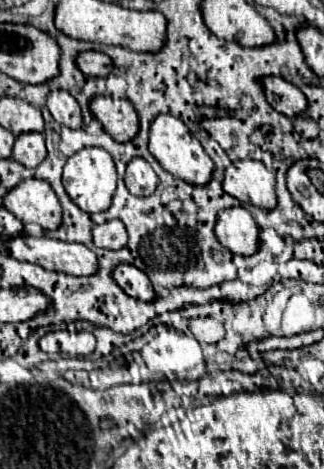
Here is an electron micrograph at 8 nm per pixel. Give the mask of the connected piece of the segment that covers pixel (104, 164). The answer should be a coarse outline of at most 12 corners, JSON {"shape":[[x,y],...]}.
{"shape":[[84,147],[62,183],[86,213],[106,211],[116,191],[108,151]]}

